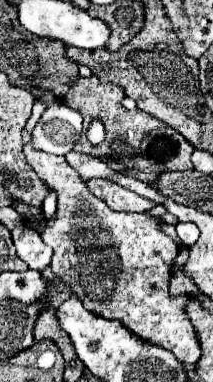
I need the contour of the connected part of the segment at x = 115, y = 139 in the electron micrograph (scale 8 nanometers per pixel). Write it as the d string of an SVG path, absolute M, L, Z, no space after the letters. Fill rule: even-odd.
M96 76L80 78L76 80L76 84L72 84L68 94L64 96L64 104L78 110L84 118L84 134L80 142L74 146L74 152L88 154L100 160L104 158L112 170L126 174L126 176L134 176L150 186L154 184L156 174L170 172L170 170L192 170L190 156L194 152L194 146L182 134L178 134L168 124L156 120L154 116L142 110L132 110L132 112L126 110L120 104L120 100L122 100L120 86L102 84L100 80L96 80ZM92 120L100 120L106 128L106 138L98 146L86 140L86 130Z

